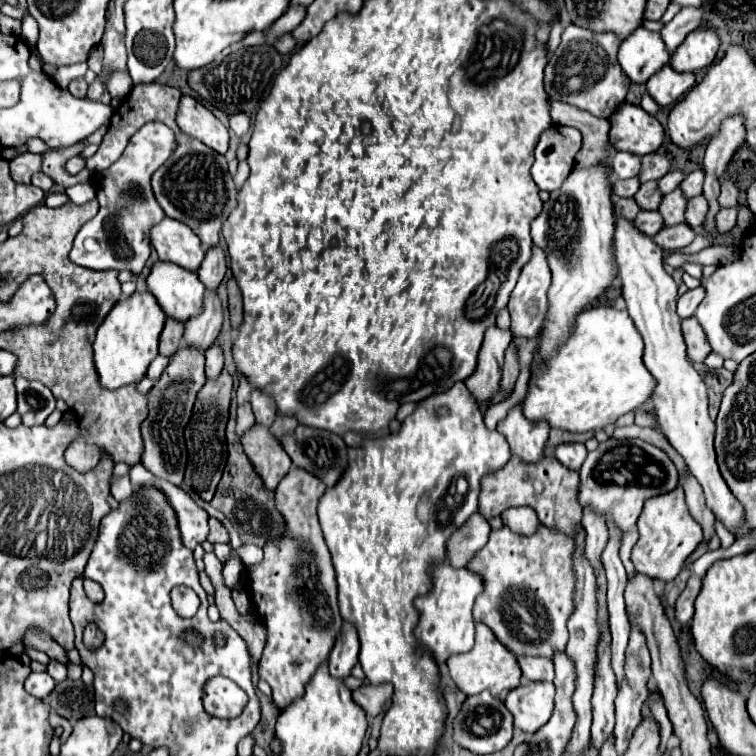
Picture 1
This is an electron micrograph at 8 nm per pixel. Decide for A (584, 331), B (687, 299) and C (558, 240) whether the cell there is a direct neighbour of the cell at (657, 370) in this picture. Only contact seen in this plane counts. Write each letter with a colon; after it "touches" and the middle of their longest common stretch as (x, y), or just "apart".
A: touches (642, 353)
B: touches (676, 309)
C: touches (612, 247)

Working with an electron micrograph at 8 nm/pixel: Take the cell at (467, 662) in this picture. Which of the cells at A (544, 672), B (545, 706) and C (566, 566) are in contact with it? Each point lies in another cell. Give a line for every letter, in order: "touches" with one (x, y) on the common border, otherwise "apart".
A: touches (520, 668)
B: touches (512, 689)
C: touches (497, 637)

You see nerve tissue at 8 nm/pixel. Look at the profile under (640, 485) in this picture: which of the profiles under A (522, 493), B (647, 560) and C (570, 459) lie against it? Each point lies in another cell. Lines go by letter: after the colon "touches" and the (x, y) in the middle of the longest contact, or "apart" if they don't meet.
A: touches (576, 493)
B: touches (649, 498)
C: touches (584, 461)

